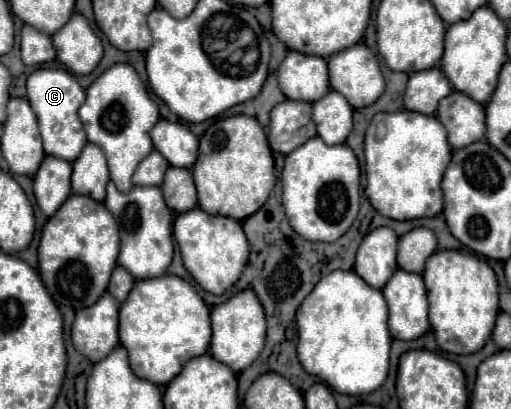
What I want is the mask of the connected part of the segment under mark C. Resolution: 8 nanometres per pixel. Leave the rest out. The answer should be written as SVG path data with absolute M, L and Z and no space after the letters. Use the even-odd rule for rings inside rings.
M36 69L26 81L26 89L26 97L32 103L32 111L36 111L36 117L40 119L40 135L44 139L45 154L72 163L86 145L86 133L78 117L78 109L86 99L84 89L78 85L74 75L64 69Z

